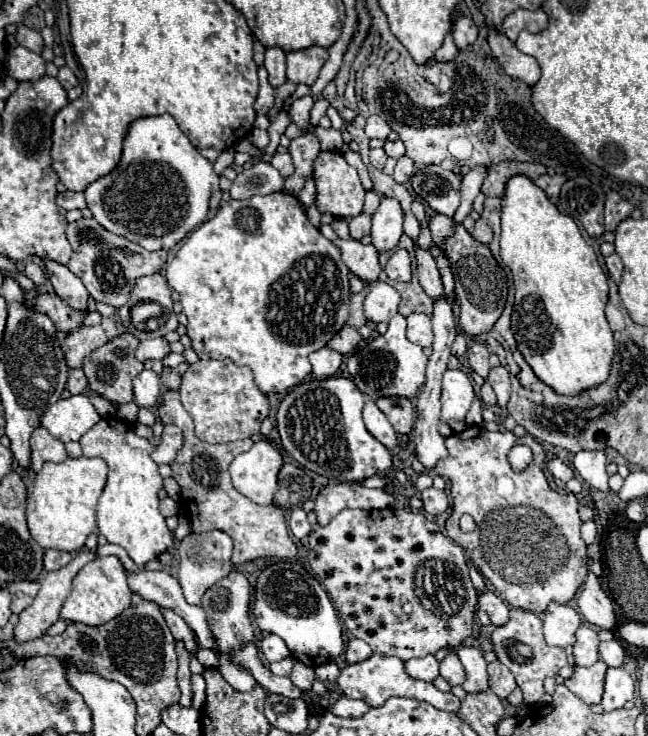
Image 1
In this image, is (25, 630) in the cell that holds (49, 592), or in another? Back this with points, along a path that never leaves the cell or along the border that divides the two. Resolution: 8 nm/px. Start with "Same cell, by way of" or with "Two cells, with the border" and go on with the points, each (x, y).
Same cell, by way of (39, 611)

